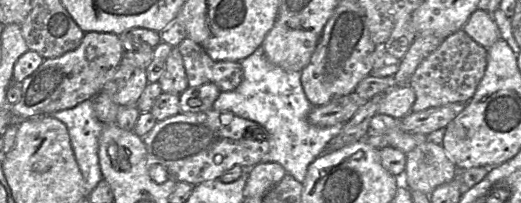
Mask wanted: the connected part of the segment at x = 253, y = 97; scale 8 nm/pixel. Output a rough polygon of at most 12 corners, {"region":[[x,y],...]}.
{"region":[[262,45],[213,108],[262,126],[269,150],[303,183],[344,124],[312,125],[301,72]]}

